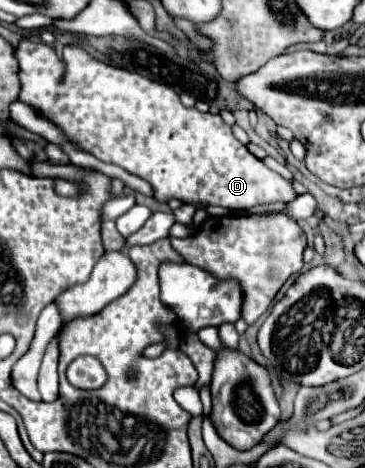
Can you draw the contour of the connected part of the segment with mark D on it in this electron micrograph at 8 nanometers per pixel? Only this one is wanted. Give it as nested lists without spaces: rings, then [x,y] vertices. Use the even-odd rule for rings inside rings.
[[[22,41],[16,47],[16,57],[20,63],[18,77],[22,83],[20,101],[56,123],[76,147],[92,153],[104,163],[120,165],[128,173],[148,181],[160,203],[180,199],[198,207],[220,205],[230,211],[244,211],[258,203],[290,201],[296,197],[292,183],[250,155],[246,145],[242,145],[232,135],[232,129],[222,121],[220,115],[200,113],[194,107],[184,107],[178,99],[178,93],[168,85],[150,81],[138,73],[114,65],[100,63],[82,47],[64,47],[62,57],[58,57],[56,51],[46,43]]]

